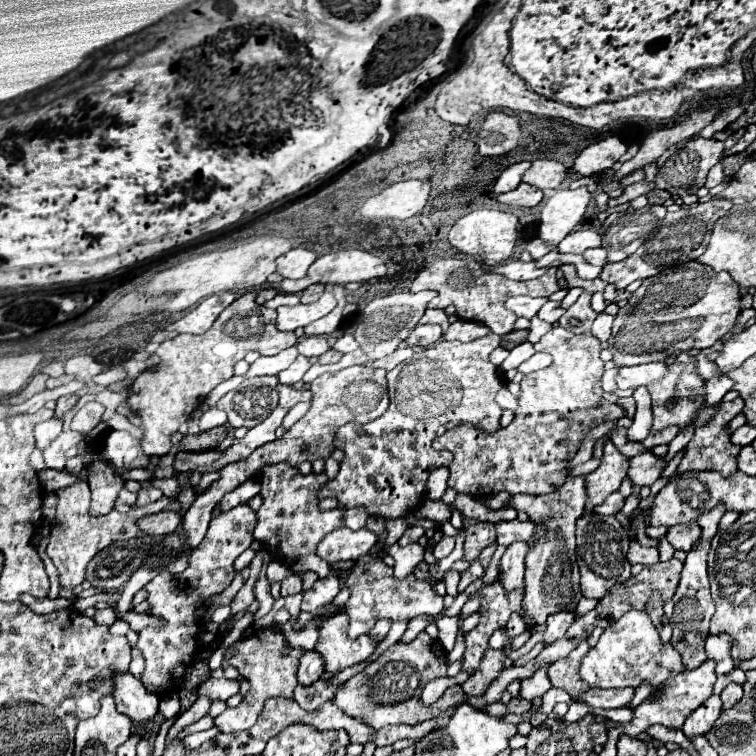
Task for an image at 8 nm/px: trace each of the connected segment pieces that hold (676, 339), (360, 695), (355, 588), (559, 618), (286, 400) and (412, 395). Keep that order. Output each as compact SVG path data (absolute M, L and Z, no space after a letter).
M686 262L642 282L626 306L616 314L610 350L616 366L664 362L672 354L710 348L720 340L740 314L740 286L728 272L714 272L700 262Z
M420 632L410 644L394 644L384 654L378 656L364 672L350 678L338 692L334 702L342 712L368 722L372 728L384 728L392 724L420 724L436 718L440 712L464 698L454 698L454 702L436 702L424 706L420 702L422 688L434 680L446 676L446 652L438 640L432 640L426 632Z
M464 529L459 530L455 537L455 547L452 550L452 554L442 558L438 564L430 566L428 578L424 578L424 580L414 578L414 574L406 576L404 580L396 580L392 576L392 568L386 566L376 554L366 554L366 556L358 558L356 564L352 566L348 578L346 578L346 586L350 588L350 598L344 604L344 612L348 614L348 636L350 638L358 638L362 634L368 634L380 618L388 618L392 622L398 622L398 620L410 622L412 618L422 616L422 614L424 616L440 614L442 608L444 608L442 606L442 596L438 596L434 592L434 586L444 580L446 572L450 570L450 566L456 560L462 560L465 537L466 531Z
M562 610L562 612L556 612L554 616L550 616L548 620L546 620L546 632L544 632L544 644L552 644L552 642L556 642L558 638L562 638L564 634L566 634L566 630L568 630L568 626L572 624L576 620L576 612L566 612L566 610Z
M278 384L278 396L280 396L280 404L286 406L286 408L292 408L294 404L298 404L300 400L310 400L310 390L302 388L302 390L296 390L292 386L282 386Z
M490 332L484 338L472 342L438 342L428 350L416 350L412 358L400 362L394 370L388 372L388 392L390 392L390 406L388 410L368 422L368 424L344 424L338 428L334 436L334 446L344 450L344 460L340 462L340 472L334 480L328 480L326 486L318 490L318 498L336 498L342 506L354 508L364 506L370 516L382 518L402 518L410 514L424 498L426 478L432 470L440 468L442 464L450 464L450 452L438 452L432 448L436 436L444 434L446 430L458 424L472 424L482 432L500 430L500 416L502 408L496 404L496 392L502 388L500 374L496 366L488 360L490 352L500 346L500 336Z

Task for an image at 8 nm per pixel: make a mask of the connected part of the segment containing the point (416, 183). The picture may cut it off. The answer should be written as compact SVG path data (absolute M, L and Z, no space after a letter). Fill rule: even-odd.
M406 180L384 188L380 194L366 200L362 212L370 218L396 218L404 220L418 214L430 196L428 180Z

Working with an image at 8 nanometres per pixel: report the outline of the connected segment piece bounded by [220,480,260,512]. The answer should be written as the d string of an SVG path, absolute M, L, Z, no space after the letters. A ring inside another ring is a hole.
M248 480L248 482L244 482L242 486L238 486L238 488L234 488L232 492L228 492L224 498L222 498L222 502L220 502L220 510L232 510L234 506L238 506L238 504L246 504L252 496L256 496L260 492L260 482L258 480Z

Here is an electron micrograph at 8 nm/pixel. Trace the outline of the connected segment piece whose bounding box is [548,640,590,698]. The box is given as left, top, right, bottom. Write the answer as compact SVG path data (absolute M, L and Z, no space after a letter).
M584 640L566 658L550 664L548 676L550 676L550 682L554 688L566 690L572 698L578 698L582 692L586 692L586 684L582 684L582 680L578 680L578 664L588 650L590 650L590 646Z

